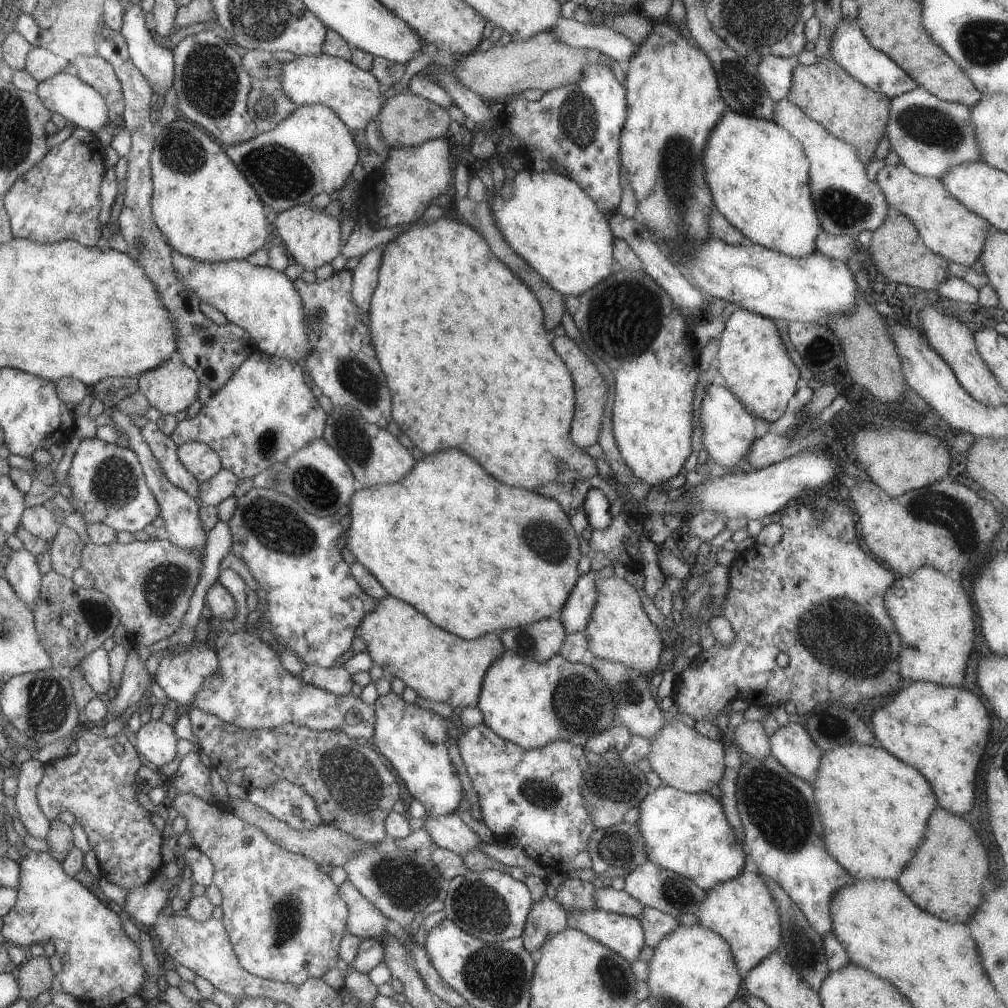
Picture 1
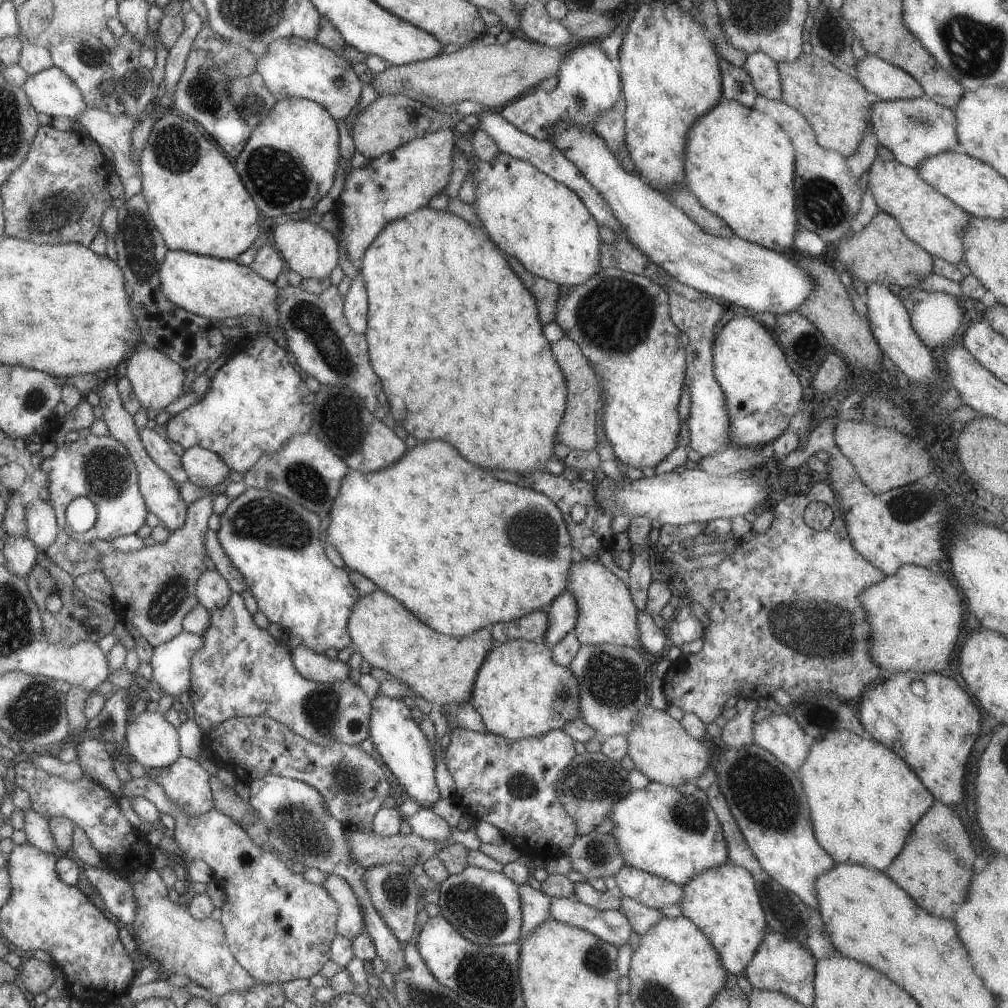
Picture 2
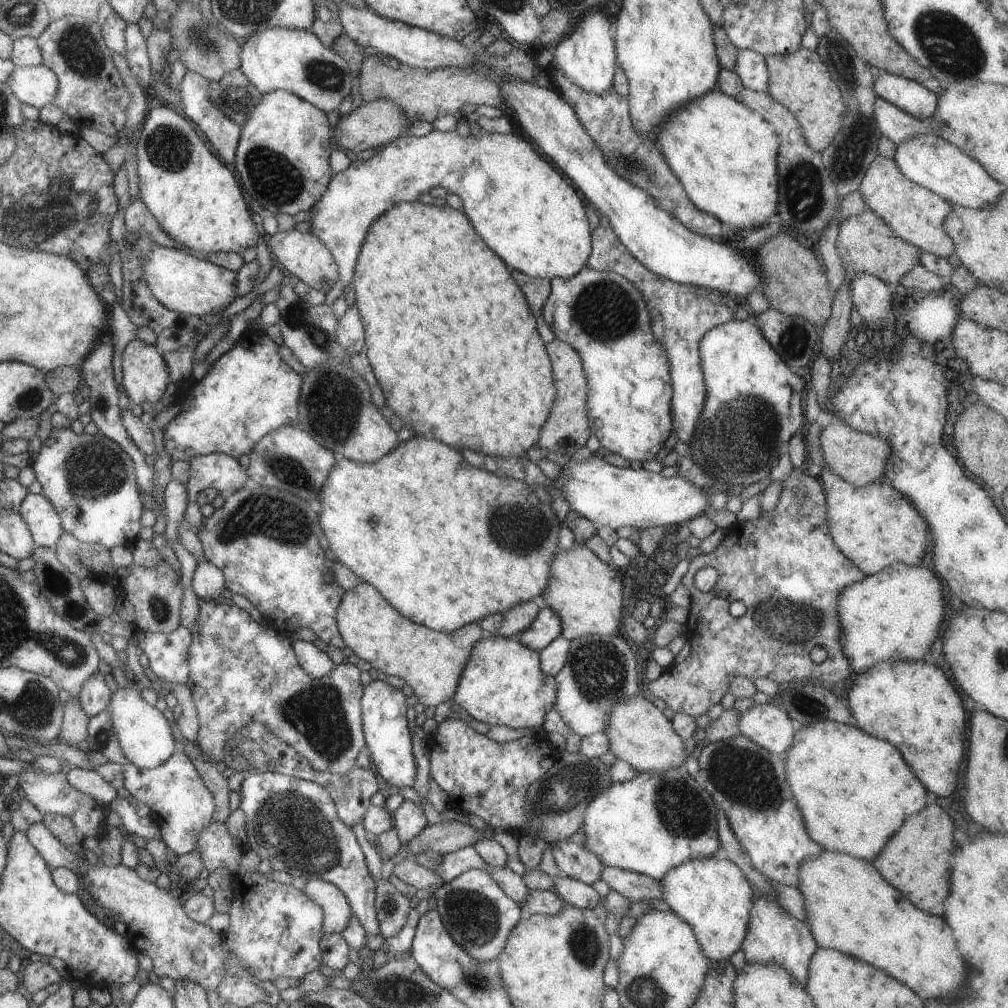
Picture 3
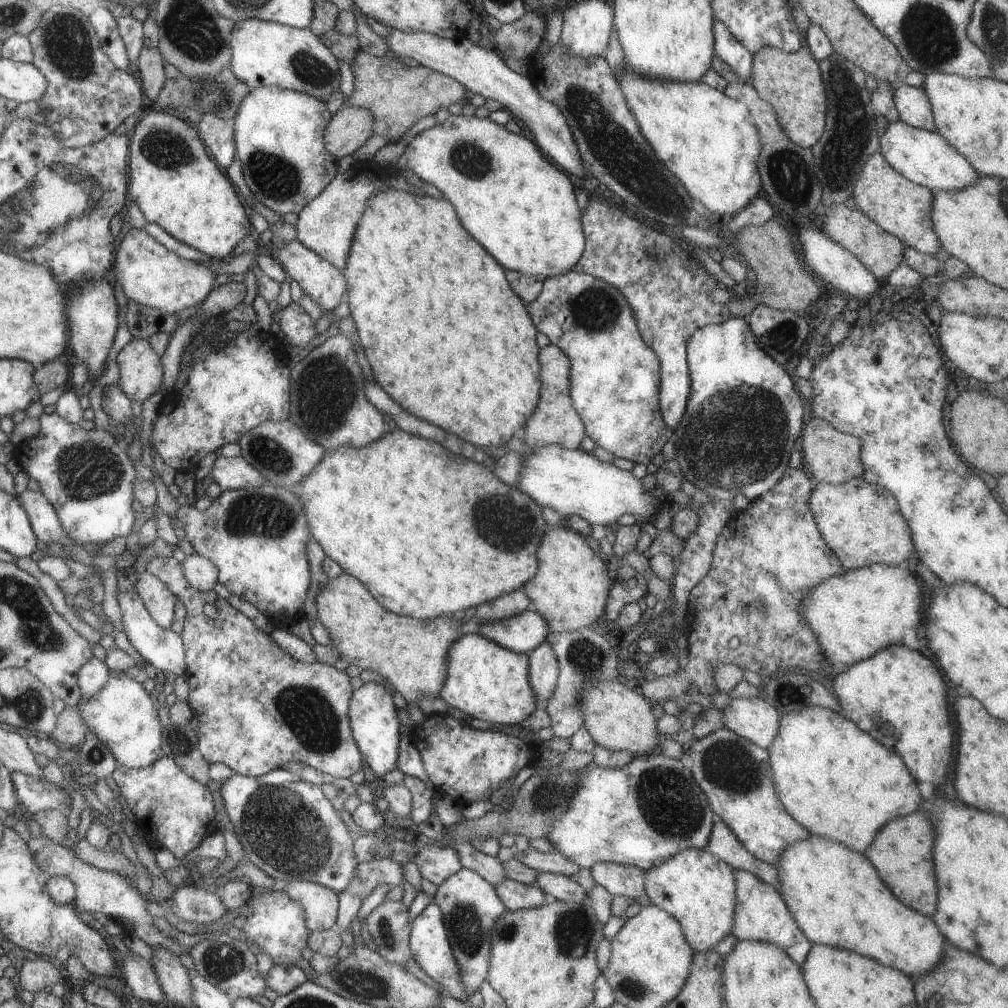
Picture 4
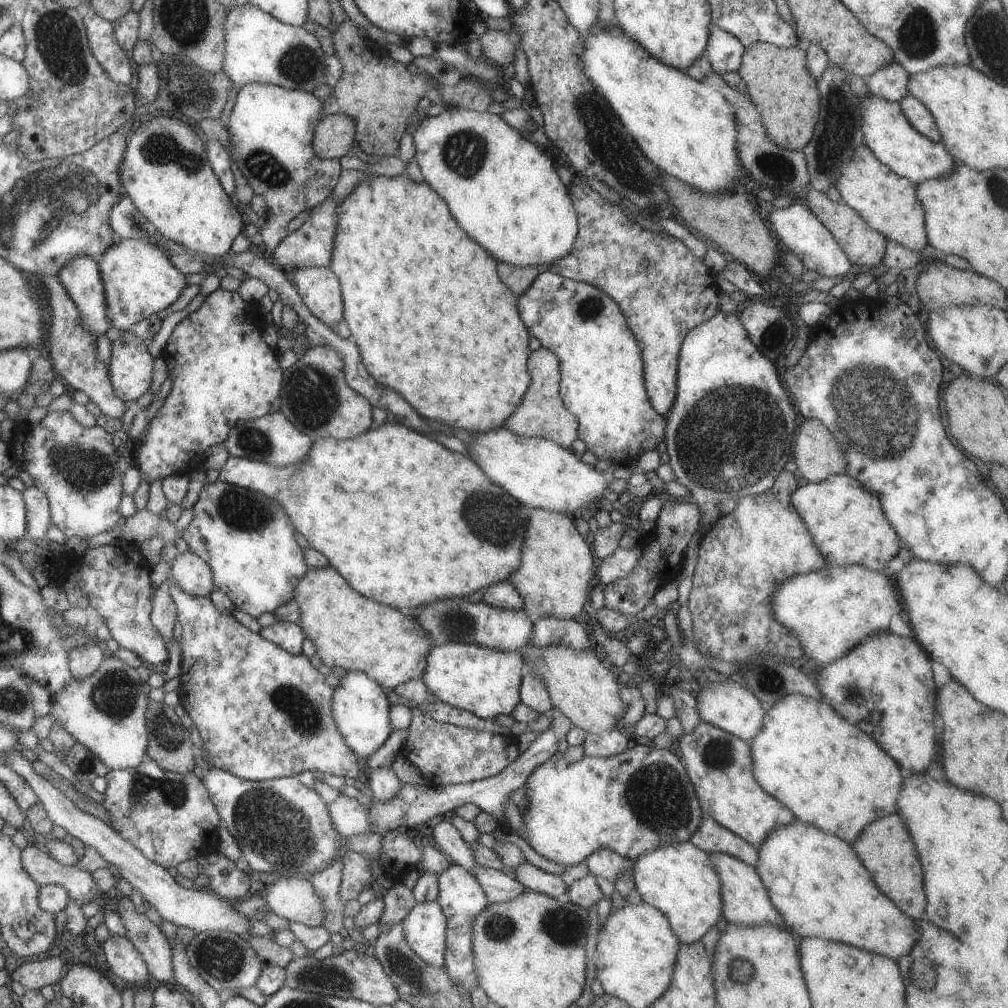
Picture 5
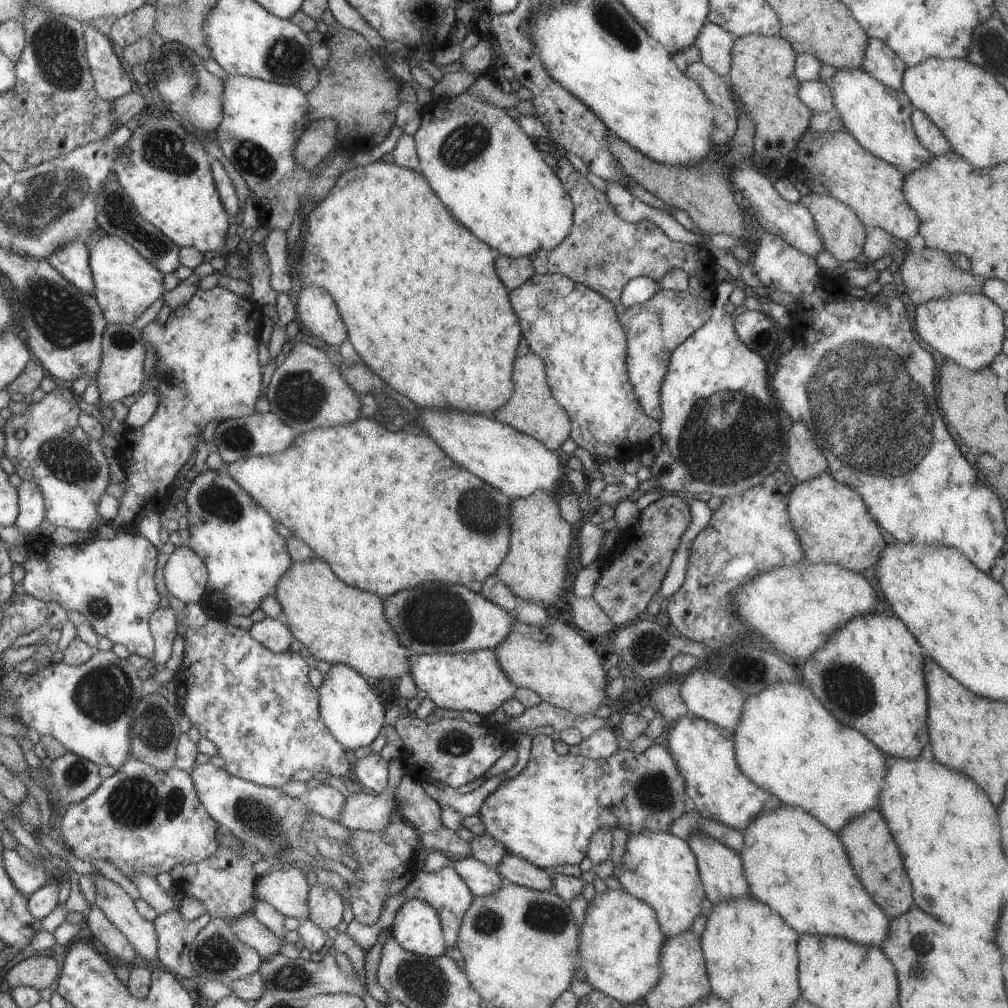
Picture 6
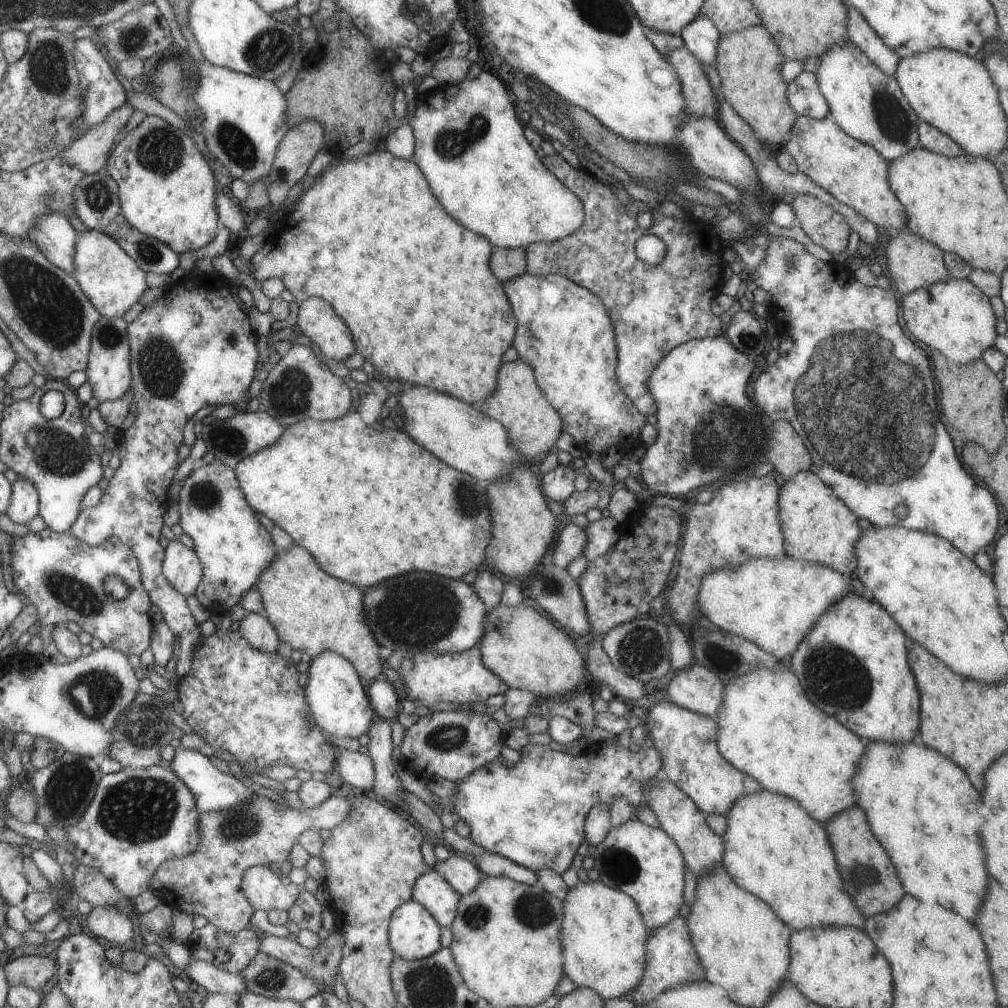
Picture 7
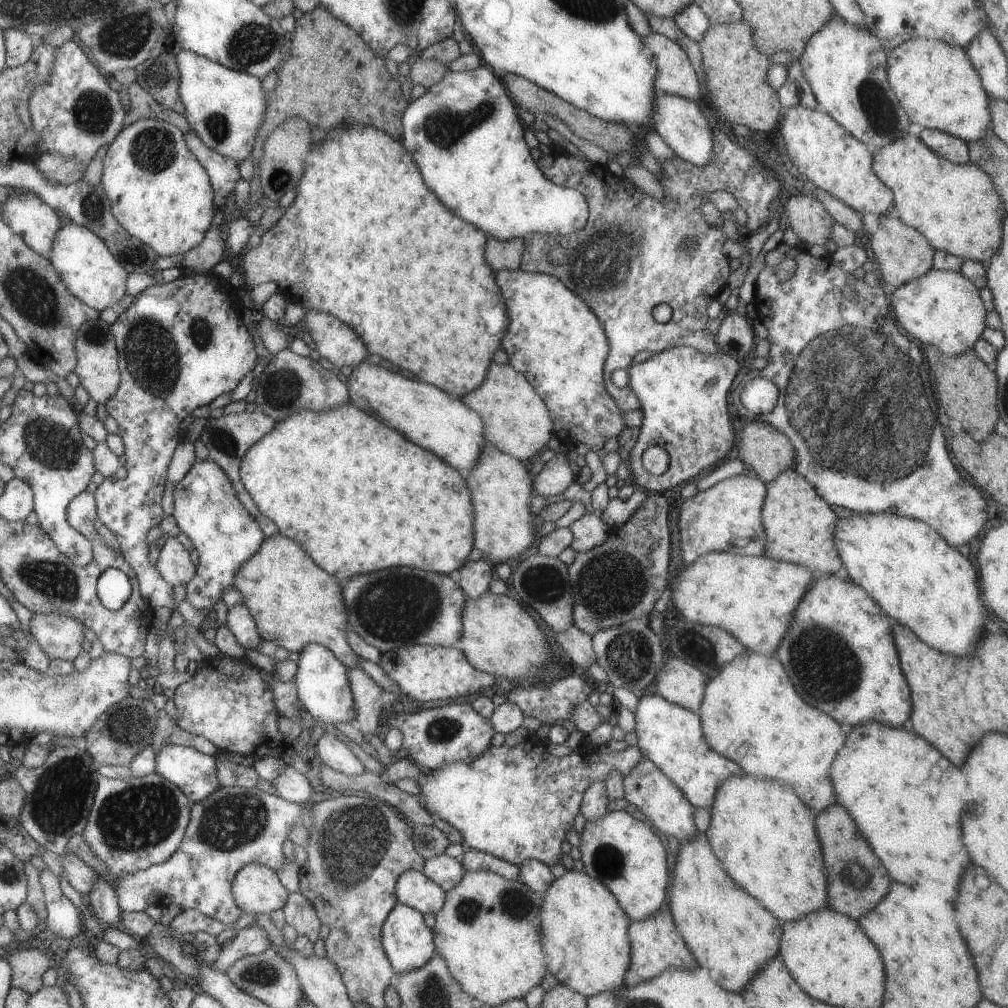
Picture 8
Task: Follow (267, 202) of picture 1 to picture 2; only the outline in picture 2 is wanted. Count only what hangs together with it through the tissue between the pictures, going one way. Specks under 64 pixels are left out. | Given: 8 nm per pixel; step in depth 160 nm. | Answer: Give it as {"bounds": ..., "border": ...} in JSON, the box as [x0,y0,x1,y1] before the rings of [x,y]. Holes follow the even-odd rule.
{"bounds":[234,97,341,218],"border":[[[285,97],[252,128],[234,167],[261,215],[277,218],[299,213],[327,194],[341,158],[335,121],[316,102]]]}

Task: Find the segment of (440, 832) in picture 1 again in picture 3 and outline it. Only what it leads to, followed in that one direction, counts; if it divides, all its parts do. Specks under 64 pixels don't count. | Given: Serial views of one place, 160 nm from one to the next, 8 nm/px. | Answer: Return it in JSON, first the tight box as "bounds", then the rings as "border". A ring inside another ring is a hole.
{"bounds":[392,800,428,846],"border":[[[403,800],[392,813],[393,826],[401,846],[407,844],[411,838],[420,835],[428,826],[427,818],[418,804]]]}

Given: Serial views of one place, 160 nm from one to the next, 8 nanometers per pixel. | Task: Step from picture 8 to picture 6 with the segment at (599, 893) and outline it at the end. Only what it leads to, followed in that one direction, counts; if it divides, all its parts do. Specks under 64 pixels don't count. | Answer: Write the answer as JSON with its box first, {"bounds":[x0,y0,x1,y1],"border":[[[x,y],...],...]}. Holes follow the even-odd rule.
{"bounds":[578,888,665,1006],"border":[[[607,888],[606,891],[595,893],[592,901],[586,904],[583,922],[578,928],[578,966],[585,974],[584,982],[592,989],[614,998],[623,1006],[641,1002],[643,995],[646,995],[659,980],[660,948],[664,940],[665,936],[659,928],[655,913],[646,902],[631,896],[623,889]]]}

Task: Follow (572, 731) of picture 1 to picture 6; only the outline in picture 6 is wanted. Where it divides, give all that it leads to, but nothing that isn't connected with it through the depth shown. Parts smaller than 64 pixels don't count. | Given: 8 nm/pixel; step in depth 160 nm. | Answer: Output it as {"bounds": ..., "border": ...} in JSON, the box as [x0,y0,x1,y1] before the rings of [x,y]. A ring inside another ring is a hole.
{"bounds":[409,649,516,716],"border":[[[492,649],[468,653],[409,653],[409,670],[420,695],[426,695],[436,708],[470,710],[480,716],[491,714],[501,703],[513,696],[516,686],[501,672]]]}

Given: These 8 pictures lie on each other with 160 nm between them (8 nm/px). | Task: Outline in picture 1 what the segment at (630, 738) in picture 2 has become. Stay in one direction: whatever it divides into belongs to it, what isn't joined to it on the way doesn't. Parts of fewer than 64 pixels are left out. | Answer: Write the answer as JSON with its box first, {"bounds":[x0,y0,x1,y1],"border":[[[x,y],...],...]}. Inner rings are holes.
{"bounds":[645,716,724,793],"border":[[[667,716],[661,728],[648,740],[649,750],[645,755],[651,771],[655,772],[663,785],[686,792],[700,793],[706,792],[717,784],[724,771],[724,752],[722,741],[714,741],[701,736],[693,727],[687,727],[677,717]]]}

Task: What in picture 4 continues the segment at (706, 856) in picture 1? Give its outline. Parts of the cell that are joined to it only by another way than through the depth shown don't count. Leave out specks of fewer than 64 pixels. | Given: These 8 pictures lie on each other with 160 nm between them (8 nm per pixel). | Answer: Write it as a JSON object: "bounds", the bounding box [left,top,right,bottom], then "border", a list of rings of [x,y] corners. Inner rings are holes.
{"bounds":[544,752,715,871],"border":[[[658,752],[649,753],[648,755],[641,755],[633,757],[627,761],[623,766],[600,767],[591,762],[584,766],[574,780],[574,791],[568,800],[567,808],[562,815],[559,815],[550,826],[547,834],[544,836],[549,842],[553,851],[565,856],[566,859],[576,864],[580,869],[589,869],[592,864],[596,862],[610,862],[624,865],[637,866],[641,870],[646,871],[648,868],[661,864],[662,860],[669,858],[672,854],[679,852],[686,848],[704,849],[704,844],[707,844],[711,827],[713,826],[715,815],[712,813],[708,800],[705,798],[697,783],[693,780],[690,770],[685,768],[678,758],[668,758],[659,754]]]}

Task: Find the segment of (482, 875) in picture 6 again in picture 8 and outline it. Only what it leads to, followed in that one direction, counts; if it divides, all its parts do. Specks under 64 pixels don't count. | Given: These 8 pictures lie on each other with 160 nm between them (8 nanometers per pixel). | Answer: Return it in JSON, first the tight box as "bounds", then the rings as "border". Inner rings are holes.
{"bounds":[420,852,465,892],"border":[[[444,852],[424,860],[420,871],[434,883],[437,883],[437,886],[442,888],[444,892],[459,882],[465,872],[457,859],[446,855]]]}

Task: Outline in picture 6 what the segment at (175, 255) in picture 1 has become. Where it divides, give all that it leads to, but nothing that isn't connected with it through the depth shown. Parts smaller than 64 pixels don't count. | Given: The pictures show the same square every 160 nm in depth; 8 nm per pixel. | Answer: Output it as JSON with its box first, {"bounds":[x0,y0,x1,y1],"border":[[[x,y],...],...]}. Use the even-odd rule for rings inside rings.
{"bounds":[88,235,165,325],"border":[[[103,235],[93,244],[88,251],[88,265],[94,288],[92,295],[107,323],[131,325],[149,304],[165,292],[163,275],[119,237]]]}

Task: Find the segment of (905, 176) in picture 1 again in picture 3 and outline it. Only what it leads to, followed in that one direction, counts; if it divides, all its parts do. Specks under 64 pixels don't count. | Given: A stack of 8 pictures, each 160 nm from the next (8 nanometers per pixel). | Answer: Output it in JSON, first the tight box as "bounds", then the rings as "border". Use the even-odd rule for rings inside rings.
{"bounds":[859,155,954,259],"border":[[[877,155],[866,169],[859,189],[866,208],[893,230],[904,242],[915,246],[919,251],[947,259],[954,254],[954,245],[943,230],[943,220],[951,212],[951,204],[941,196],[918,186],[903,176],[895,160]]]}

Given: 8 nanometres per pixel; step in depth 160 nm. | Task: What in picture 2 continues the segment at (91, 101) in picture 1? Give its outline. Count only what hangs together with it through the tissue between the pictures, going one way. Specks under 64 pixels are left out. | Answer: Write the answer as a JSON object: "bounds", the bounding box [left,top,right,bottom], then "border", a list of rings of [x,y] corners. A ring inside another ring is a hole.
{"bounds":[20,65,86,121],"border":[[[53,65],[28,76],[20,87],[36,112],[43,112],[51,118],[55,118],[55,116],[63,118],[65,116],[65,118],[73,121],[74,116],[86,107],[76,84],[69,80],[69,77],[60,68]]]}

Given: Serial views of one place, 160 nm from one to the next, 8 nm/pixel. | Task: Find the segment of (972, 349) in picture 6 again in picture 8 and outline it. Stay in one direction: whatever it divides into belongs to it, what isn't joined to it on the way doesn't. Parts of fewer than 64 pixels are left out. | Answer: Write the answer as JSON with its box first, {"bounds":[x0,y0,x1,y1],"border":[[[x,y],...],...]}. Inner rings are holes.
{"bounds":[889,267,986,356],"border":[[[931,267],[925,274],[895,287],[889,298],[897,324],[909,336],[923,345],[933,345],[949,356],[957,356],[971,349],[986,327],[986,312],[979,297],[979,289],[955,271]]]}

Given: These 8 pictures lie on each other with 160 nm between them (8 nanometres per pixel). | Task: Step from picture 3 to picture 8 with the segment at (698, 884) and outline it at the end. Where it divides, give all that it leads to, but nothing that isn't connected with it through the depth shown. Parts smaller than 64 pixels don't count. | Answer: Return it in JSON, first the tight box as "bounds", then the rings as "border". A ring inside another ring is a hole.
{"bounds":[578,810,669,921],"border":[[[623,810],[605,811],[603,816],[594,821],[586,820],[582,832],[578,835],[578,849],[584,871],[591,878],[601,881],[631,921],[638,921],[652,915],[652,912],[657,911],[665,902],[669,882],[665,850],[659,838],[642,821],[633,818]]]}

